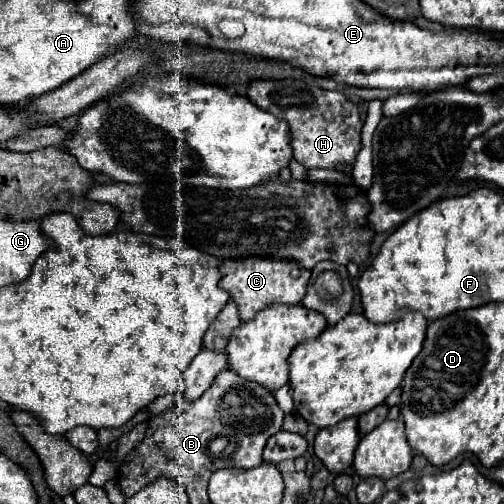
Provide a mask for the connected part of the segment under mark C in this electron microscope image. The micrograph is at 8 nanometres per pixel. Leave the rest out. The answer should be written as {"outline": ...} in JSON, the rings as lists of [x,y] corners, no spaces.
{"outline":[[[274,257],[226,259],[220,265],[220,273],[222,273],[220,287],[228,291],[230,299],[236,301],[242,321],[250,321],[256,315],[256,311],[264,309],[266,305],[272,305],[272,303],[294,305],[302,301],[306,293],[306,283],[310,279],[310,271],[300,269],[300,273],[294,273],[294,269],[296,269],[294,261],[284,261],[284,259],[274,259]]]}

